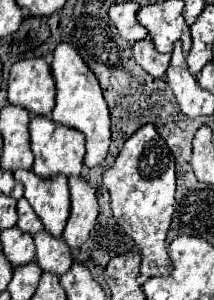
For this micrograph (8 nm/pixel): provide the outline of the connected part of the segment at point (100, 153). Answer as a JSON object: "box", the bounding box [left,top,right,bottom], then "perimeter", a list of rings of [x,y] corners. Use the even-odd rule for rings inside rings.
{"box":[53,44,111,168],"perimeter":[[[59,44],[53,52],[53,78],[57,84],[57,98],[55,98],[55,108],[53,108],[53,122],[57,124],[65,124],[71,126],[79,132],[85,134],[87,140],[87,154],[83,164],[87,168],[99,166],[105,156],[107,156],[107,148],[111,142],[111,130],[109,130],[109,110],[107,110],[107,102],[103,98],[101,86],[95,78],[95,74],[87,68],[87,64],[83,62],[83,58],[77,54],[77,50],[69,44]]]}

